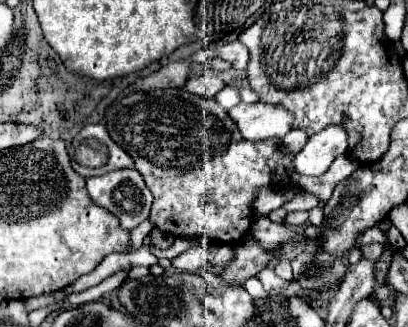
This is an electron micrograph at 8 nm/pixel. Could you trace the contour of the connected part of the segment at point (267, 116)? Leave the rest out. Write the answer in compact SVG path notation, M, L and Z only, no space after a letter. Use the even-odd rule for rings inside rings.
M238 104L230 112L232 120L238 124L246 140L264 140L270 136L284 138L292 130L294 114L278 104Z

